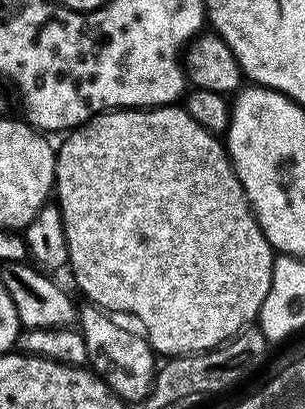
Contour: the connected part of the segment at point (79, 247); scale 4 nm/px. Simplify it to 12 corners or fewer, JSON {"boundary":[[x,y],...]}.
{"boundary":[[182,106],[56,148],[85,299],[209,352],[276,253]]}

